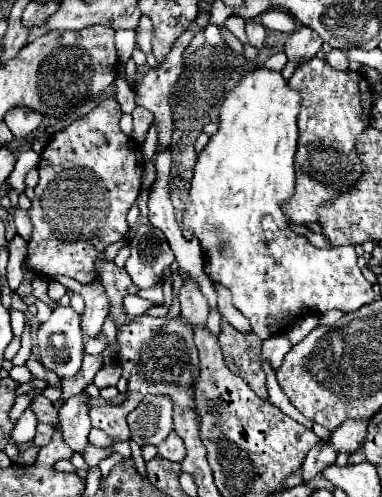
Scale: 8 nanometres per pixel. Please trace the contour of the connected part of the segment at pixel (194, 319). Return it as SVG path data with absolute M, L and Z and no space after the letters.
M189 277L185 279L183 287L179 289L179 301L181 301L181 317L189 319L189 323L193 327L207 321L207 313L209 313L207 299L199 291L197 283L191 281Z

